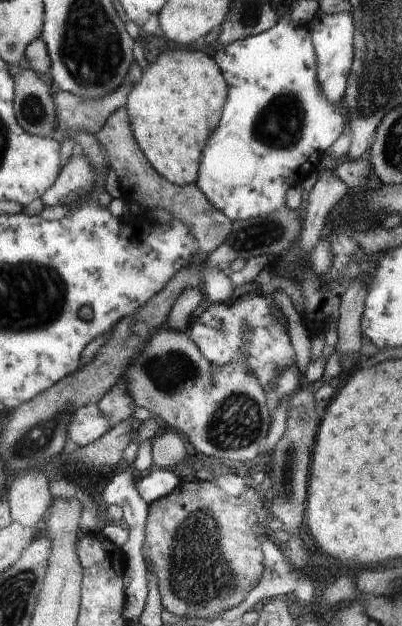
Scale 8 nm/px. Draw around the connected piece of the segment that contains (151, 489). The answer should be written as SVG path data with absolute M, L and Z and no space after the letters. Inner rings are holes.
M160 468L157 471L152 471L142 479L138 479L135 487L139 491L139 495L143 497L143 501L150 505L163 497L168 497L182 485L182 481L173 471L167 471Z

